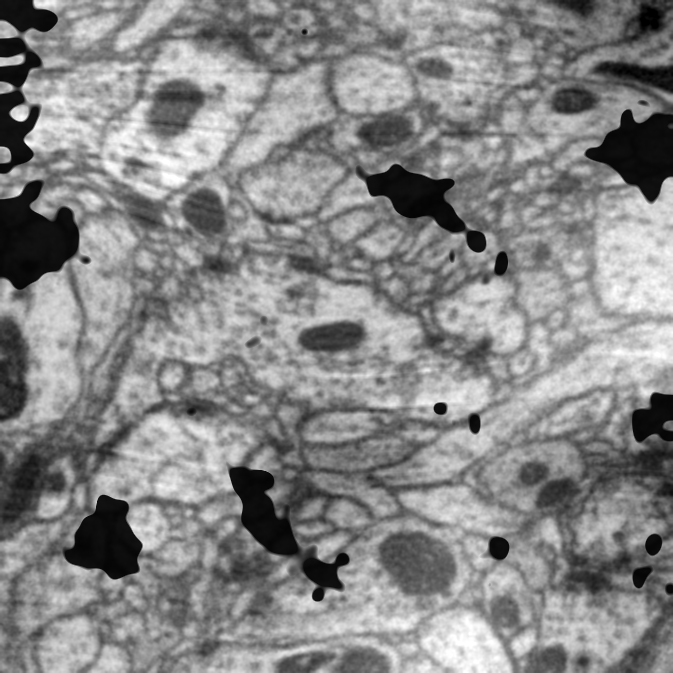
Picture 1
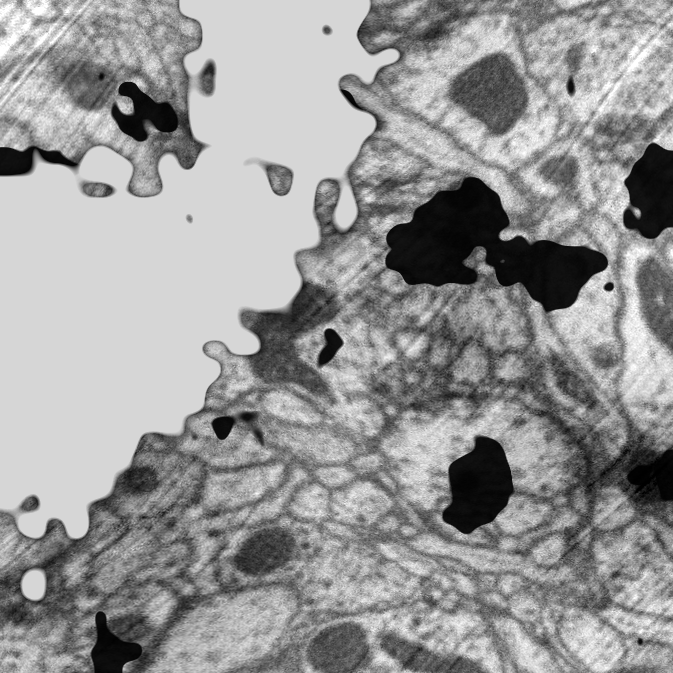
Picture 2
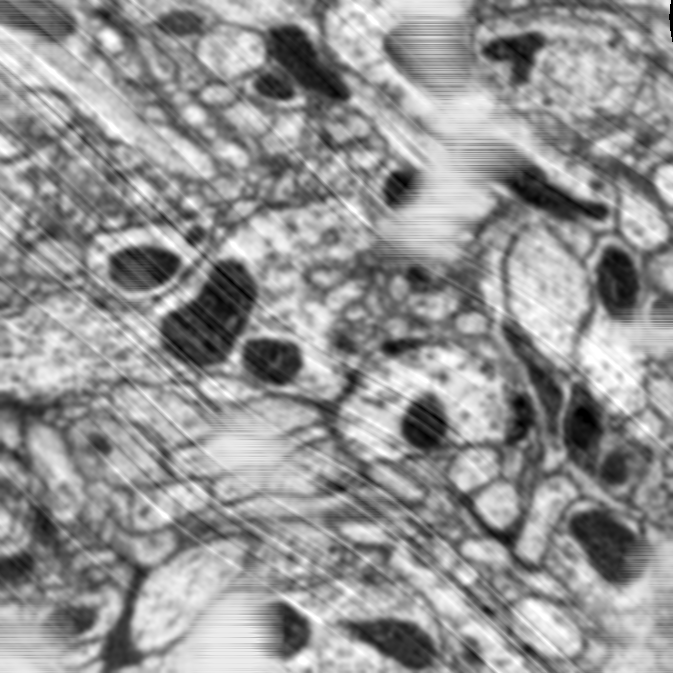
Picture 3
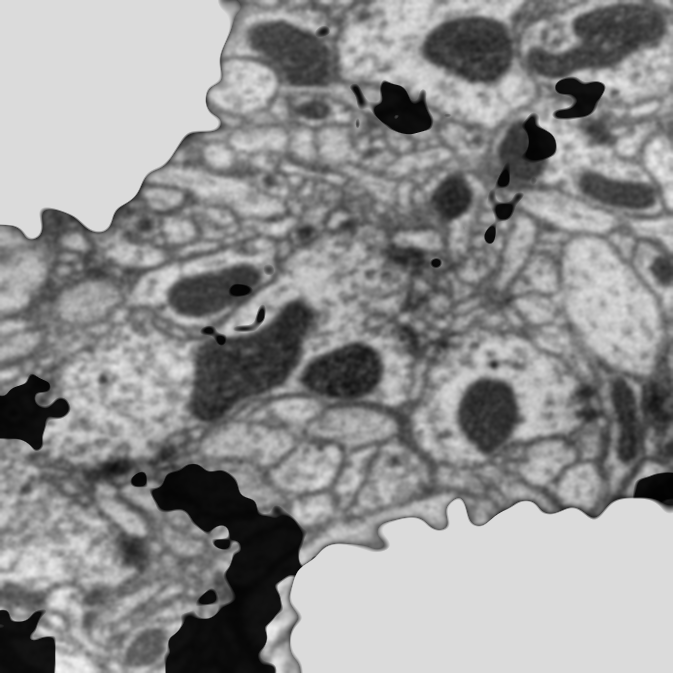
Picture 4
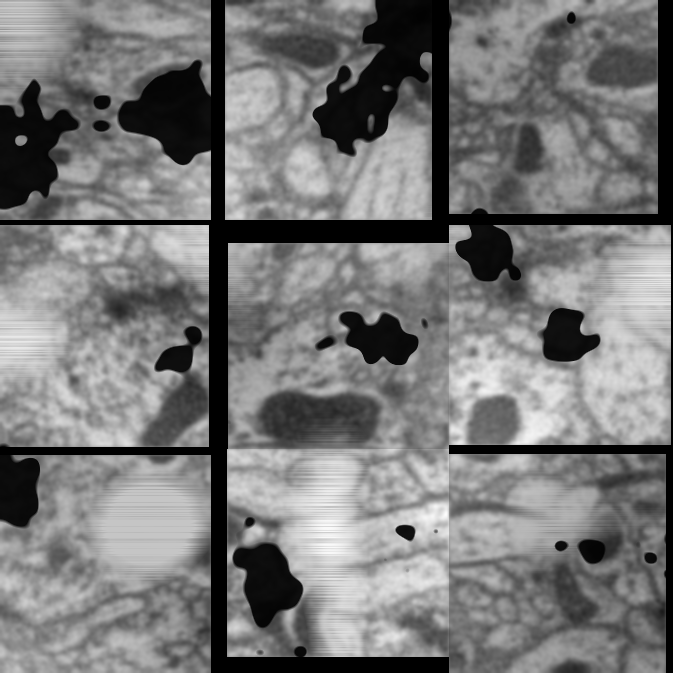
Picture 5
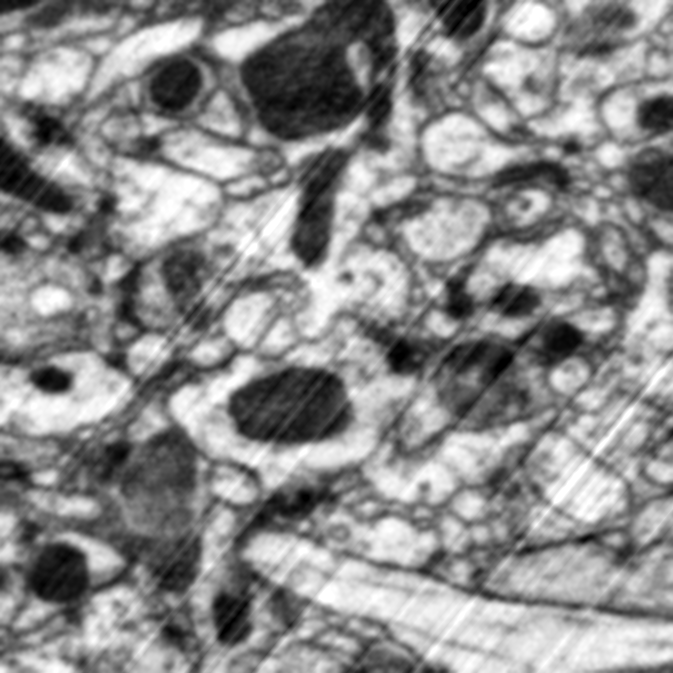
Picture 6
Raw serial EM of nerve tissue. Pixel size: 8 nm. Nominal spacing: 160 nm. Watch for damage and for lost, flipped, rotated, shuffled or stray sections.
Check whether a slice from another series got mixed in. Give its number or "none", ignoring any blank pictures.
6

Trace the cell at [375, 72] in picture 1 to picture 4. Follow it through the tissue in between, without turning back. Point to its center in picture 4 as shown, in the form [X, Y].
[236, 87]

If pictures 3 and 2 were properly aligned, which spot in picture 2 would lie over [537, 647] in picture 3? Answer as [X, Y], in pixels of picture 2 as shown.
[590, 671]

